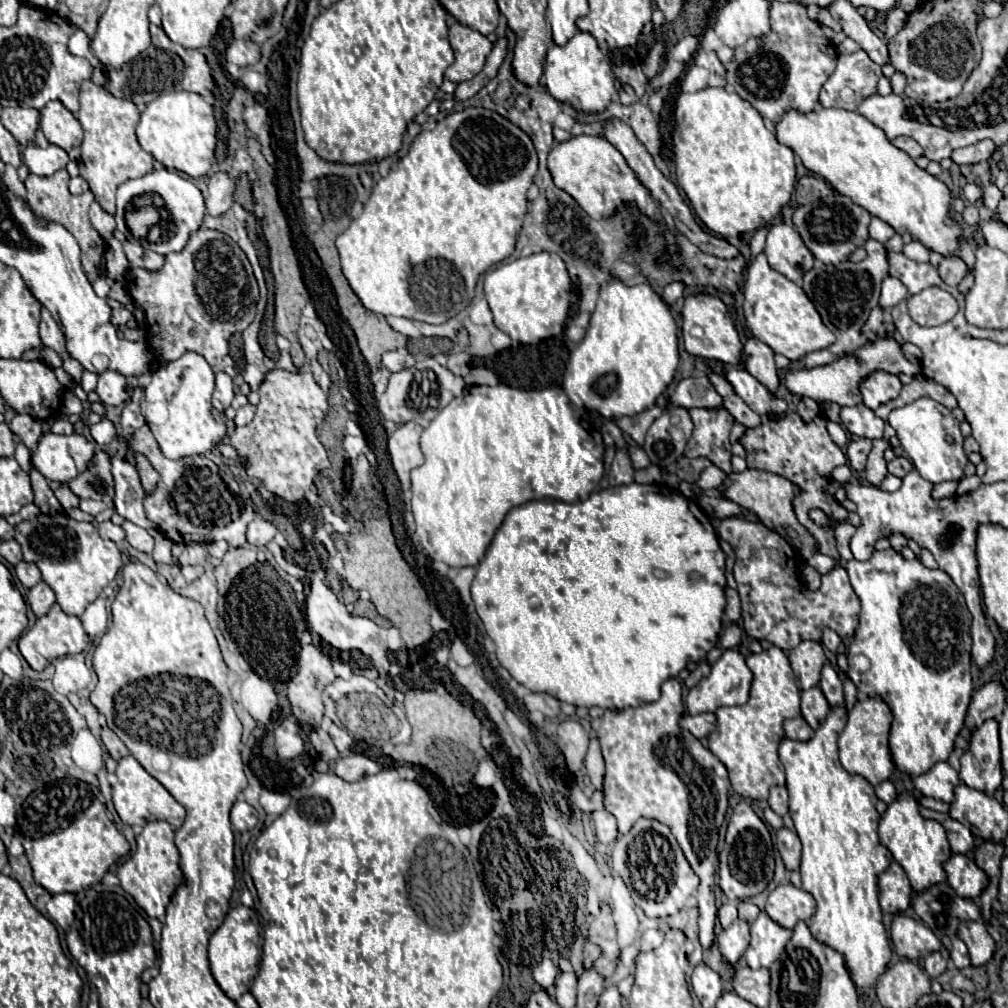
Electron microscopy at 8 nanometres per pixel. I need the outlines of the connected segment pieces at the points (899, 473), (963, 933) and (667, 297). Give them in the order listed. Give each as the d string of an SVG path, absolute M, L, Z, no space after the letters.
M896 457L888 463L888 471L896 477L904 477L912 467L913 464L905 457Z
M982 921L962 923L958 935L968 947L972 967L982 967L992 959L992 955L994 955L994 939L988 935Z
M670 283L670 285L666 285L666 287L660 291L660 297L664 299L664 303L666 303L668 307L672 307L672 305L676 303L676 299L682 297L682 291L684 291L684 285L682 285L682 283Z

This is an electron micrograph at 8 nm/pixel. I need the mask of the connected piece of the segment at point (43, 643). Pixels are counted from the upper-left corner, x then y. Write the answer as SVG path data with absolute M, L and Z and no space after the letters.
M54 605L50 609L50 613L46 613L44 617L40 617L32 629L28 629L20 641L18 641L18 647L20 647L20 653L22 657L28 661L28 665L34 669L34 671L42 671L46 665L50 665L56 657L62 657L62 655L74 655L74 653L80 653L88 647L90 643L90 637L86 635L82 623L78 617L72 617L72 615L66 615L60 605Z

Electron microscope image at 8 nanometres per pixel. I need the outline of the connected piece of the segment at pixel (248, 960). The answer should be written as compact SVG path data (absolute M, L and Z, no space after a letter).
M238 905L228 911L224 923L218 927L218 931L210 937L208 945L208 959L210 959L210 969L220 985L220 989L232 999L238 1001L250 987L252 979L258 973L258 961L260 961L260 949L258 949L258 921L252 909Z

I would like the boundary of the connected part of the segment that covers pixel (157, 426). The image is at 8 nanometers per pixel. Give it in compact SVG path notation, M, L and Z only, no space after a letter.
M184 353L166 369L158 369L152 375L150 385L144 387L142 415L168 459L204 455L226 437L224 417L216 411L212 413L212 391L212 367L198 353Z

